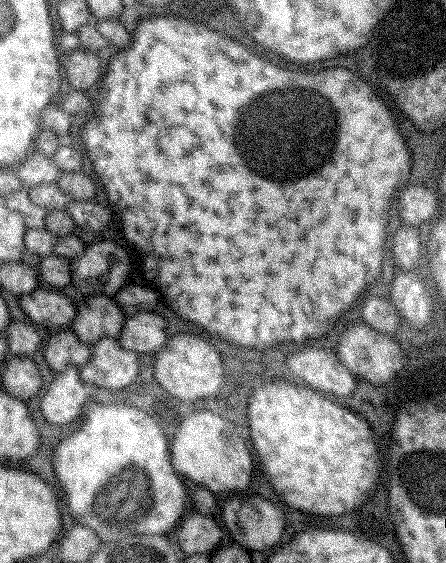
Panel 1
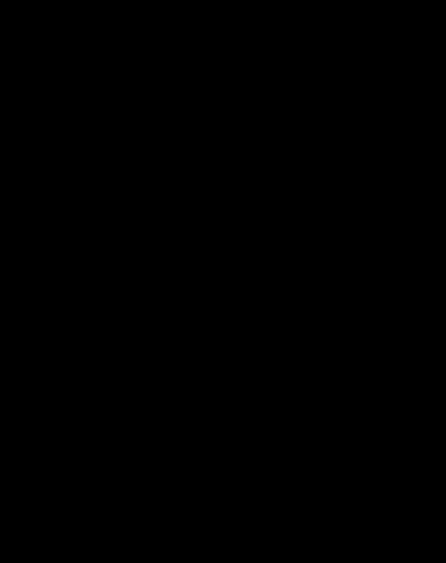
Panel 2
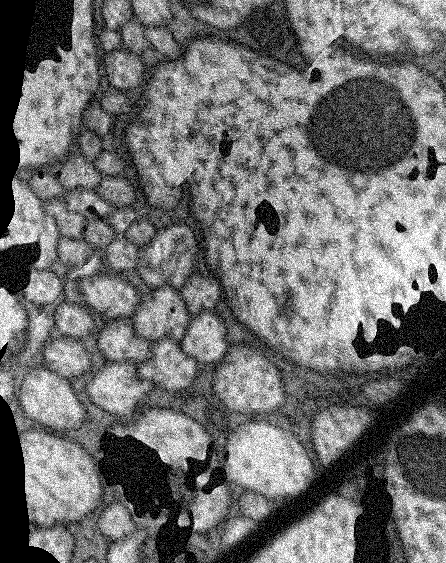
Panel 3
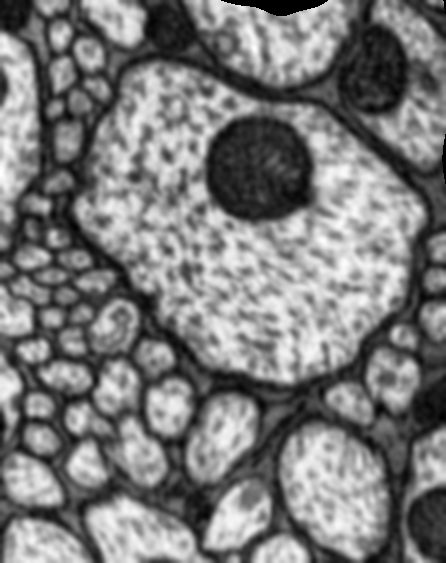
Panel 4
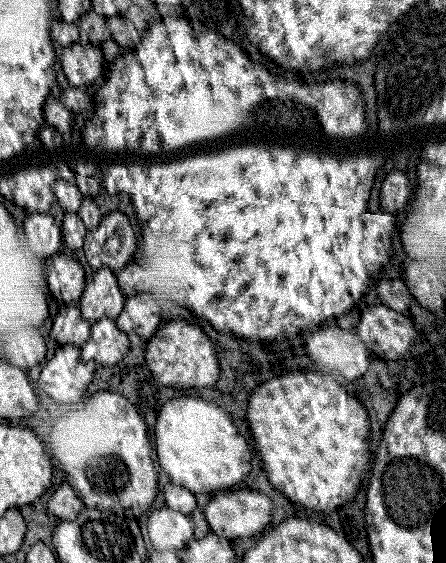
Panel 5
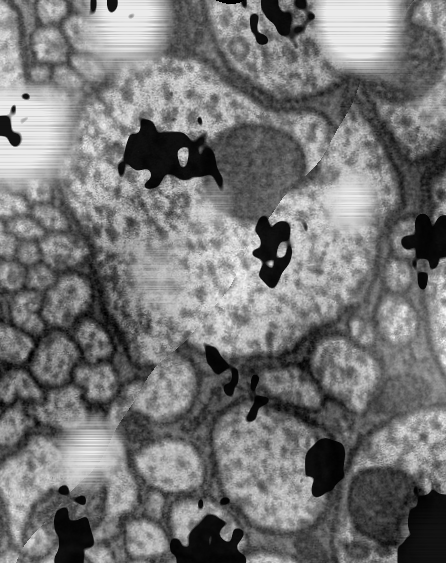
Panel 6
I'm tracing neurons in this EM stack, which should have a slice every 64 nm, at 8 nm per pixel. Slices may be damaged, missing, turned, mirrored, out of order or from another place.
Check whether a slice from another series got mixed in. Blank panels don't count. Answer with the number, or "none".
none

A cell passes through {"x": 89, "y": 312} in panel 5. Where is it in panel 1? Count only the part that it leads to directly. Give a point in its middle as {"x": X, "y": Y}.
{"x": 101, "y": 317}

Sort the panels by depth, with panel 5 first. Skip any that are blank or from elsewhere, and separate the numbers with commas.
5, 3, 1, 4, 6

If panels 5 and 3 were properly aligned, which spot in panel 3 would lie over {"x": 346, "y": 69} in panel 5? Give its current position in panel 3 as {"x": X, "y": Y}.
{"x": 416, "y": 61}

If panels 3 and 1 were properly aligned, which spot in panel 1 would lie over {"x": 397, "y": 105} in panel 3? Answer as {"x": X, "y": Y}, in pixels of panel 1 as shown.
{"x": 323, "y": 113}

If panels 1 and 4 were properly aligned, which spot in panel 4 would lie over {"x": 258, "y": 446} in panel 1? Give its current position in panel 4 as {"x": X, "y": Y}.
{"x": 282, "y": 489}

